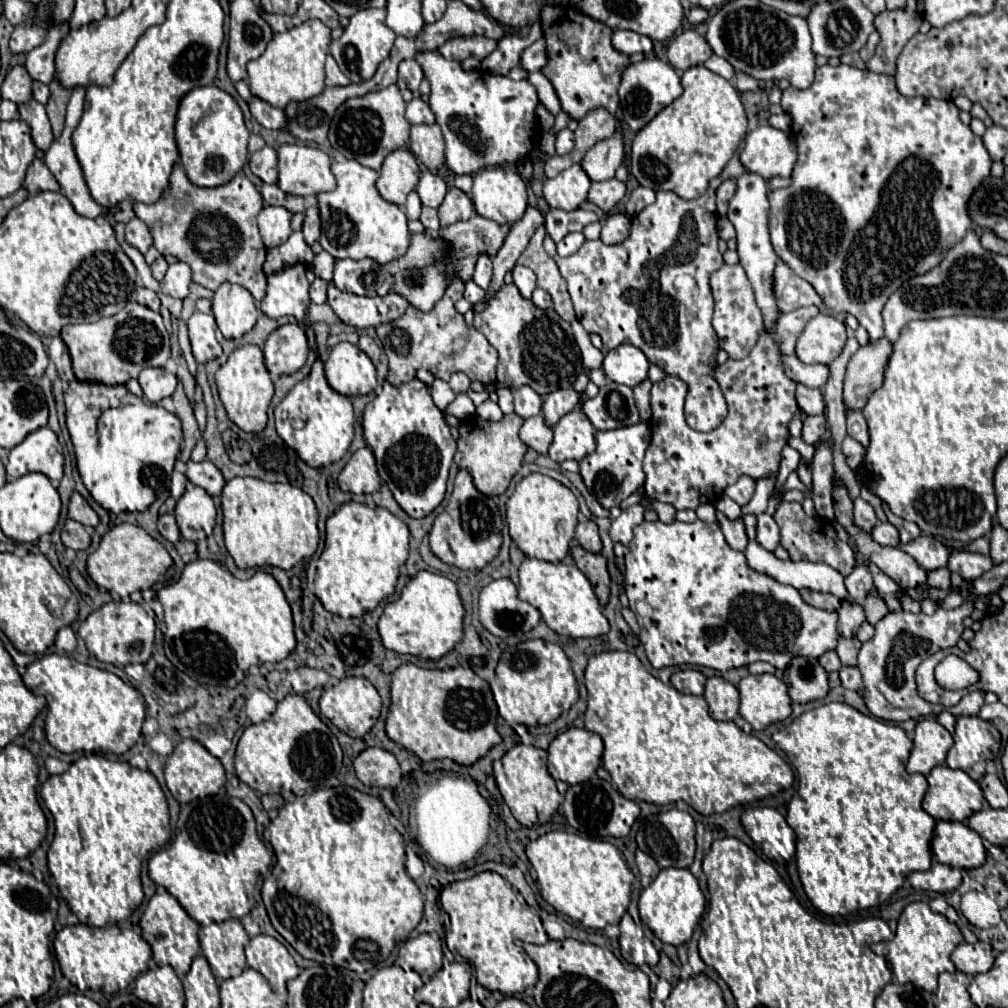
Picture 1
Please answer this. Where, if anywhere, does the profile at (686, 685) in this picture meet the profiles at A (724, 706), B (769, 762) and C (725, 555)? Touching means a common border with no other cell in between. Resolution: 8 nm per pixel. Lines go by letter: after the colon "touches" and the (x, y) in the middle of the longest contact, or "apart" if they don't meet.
A: touches (704, 687)
B: touches (684, 692)
C: touches (687, 666)

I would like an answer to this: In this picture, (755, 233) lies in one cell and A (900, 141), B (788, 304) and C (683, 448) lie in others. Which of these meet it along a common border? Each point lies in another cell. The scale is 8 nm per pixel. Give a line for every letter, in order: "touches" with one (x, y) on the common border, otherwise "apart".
A: touches (768, 226)
B: touches (771, 288)
C: touches (774, 323)

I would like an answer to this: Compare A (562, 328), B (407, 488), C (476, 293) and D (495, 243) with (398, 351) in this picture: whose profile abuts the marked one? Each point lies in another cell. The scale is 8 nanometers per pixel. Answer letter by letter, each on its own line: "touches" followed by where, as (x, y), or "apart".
A: touches (491, 346)
B: touches (402, 384)
C: touches (463, 289)
D: touches (460, 277)

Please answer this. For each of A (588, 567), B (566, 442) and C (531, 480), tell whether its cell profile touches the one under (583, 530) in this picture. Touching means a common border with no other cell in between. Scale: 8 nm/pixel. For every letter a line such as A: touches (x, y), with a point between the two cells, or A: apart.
A: touches (585, 549)
B: apart
C: touches (574, 529)

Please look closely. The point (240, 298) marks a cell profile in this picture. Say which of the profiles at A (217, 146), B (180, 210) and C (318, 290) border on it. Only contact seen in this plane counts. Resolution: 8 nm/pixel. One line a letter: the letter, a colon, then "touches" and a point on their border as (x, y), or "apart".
A: apart
B: touches (241, 286)
C: apart

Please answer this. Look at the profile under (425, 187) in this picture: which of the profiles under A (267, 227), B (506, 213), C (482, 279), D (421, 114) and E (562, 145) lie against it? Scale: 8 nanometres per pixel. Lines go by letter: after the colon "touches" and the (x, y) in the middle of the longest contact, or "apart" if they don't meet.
A: apart
B: apart
C: apart
D: apart
E: apart

